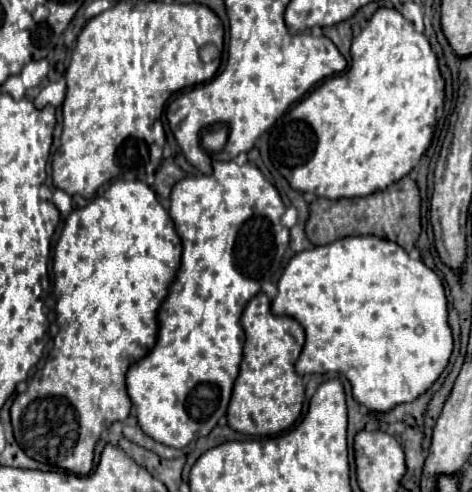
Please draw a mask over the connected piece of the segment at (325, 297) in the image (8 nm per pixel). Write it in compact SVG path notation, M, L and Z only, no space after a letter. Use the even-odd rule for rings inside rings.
M367 235L367 237L345 237L345 239L339 239L335 243L329 243L329 245L321 245L321 247L313 247L313 249L301 251L285 267L285 271L283 271L279 283L277 283L277 289L279 289L279 293L277 293L277 297L271 303L271 311L275 315L287 315L287 317L297 319L303 325L305 335L307 335L305 347L303 347L301 357L297 361L297 365L295 365L297 373L299 375L331 373L331 371L343 373L351 381L351 385L353 385L355 401L359 401L361 405L365 405L373 413L387 413L387 411L395 409L401 403L415 401L419 395L423 395L439 379L439 375L447 367L449 357L453 353L453 335L451 335L451 327L447 323L447 297L445 297L445 289L443 289L441 279L423 261L411 259L405 253L403 247L399 247L397 243L391 243L387 239L379 239L379 237L373 237L373 235Z

